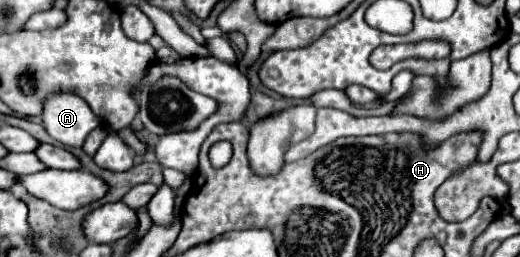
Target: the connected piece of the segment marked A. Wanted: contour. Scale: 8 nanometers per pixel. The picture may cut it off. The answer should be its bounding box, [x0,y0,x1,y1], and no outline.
[42,93,102,147]

